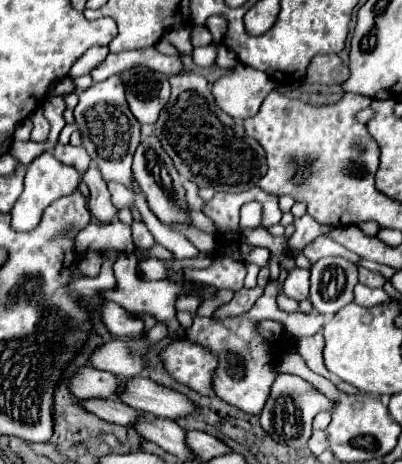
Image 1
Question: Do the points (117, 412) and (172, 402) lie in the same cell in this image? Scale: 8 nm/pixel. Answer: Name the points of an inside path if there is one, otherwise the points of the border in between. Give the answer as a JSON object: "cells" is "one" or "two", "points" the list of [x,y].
{"cells":"two","points":[[118,397],[121,402],[124,402],[124,405],[129,405],[132,406],[135,410],[139,410],[142,416]]}

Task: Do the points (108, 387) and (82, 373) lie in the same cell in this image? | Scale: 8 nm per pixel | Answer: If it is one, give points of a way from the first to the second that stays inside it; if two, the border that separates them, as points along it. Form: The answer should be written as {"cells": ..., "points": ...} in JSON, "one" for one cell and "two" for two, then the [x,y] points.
{"cells":"one","points":[[102,386]]}

